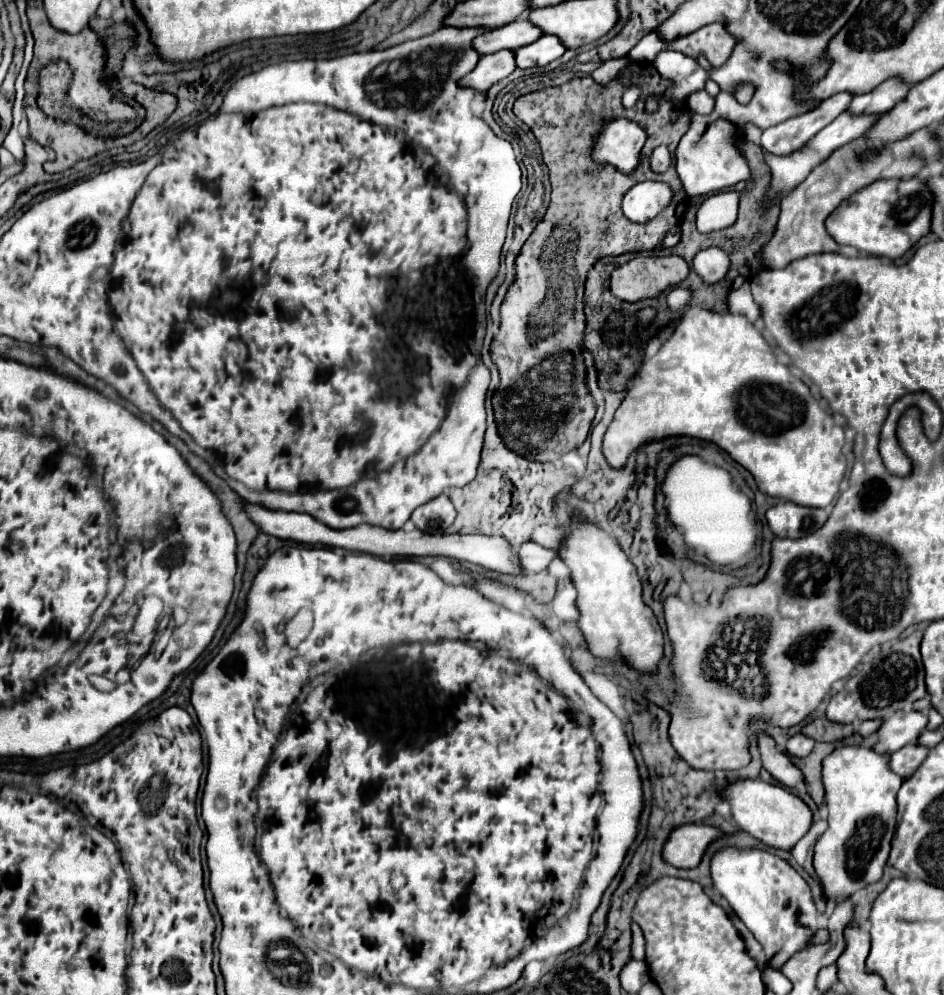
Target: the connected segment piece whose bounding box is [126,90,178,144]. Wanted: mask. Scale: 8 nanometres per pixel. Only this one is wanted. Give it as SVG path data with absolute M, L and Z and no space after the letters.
M148 90L148 102L142 102L142 106L146 108L146 118L132 134L126 134L128 144L142 140L154 126L160 126L176 110L178 98L174 94L168 94L168 92Z

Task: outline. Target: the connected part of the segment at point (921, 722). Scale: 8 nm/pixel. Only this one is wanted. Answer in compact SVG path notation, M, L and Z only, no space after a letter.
M912 710L912 712L896 712L890 718L886 718L876 732L876 752L896 752L906 744L918 742L918 736L926 730L928 726L928 716Z

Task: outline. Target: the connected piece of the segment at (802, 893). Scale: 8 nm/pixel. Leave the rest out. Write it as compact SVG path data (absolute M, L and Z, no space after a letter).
M726 848L712 858L710 874L712 874L714 888L728 900L730 908L736 912L736 916L746 924L746 928L754 934L754 938L764 948L766 962L770 968L780 970L782 964L786 964L786 960L792 958L796 952L810 948L810 940L818 930L818 912L810 894L810 886L786 860L768 854L764 850Z

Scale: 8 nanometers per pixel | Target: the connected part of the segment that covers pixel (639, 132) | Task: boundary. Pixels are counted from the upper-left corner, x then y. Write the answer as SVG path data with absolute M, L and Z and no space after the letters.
M610 116L604 120L594 136L592 160L598 164L610 164L622 174L632 174L640 164L640 150L646 142L646 132L640 124Z

